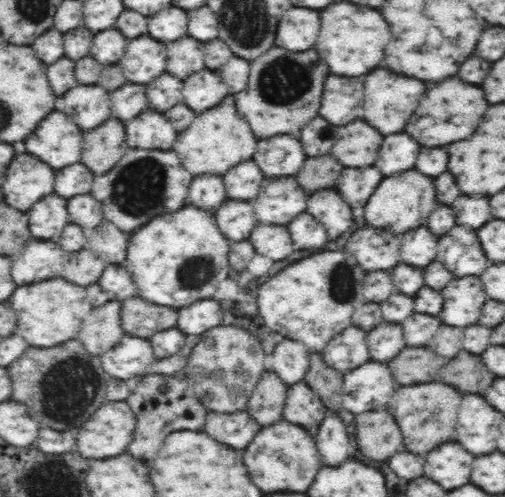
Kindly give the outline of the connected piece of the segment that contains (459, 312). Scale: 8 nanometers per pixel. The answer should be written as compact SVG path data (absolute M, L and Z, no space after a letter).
M477 276L453 280L441 292L445 298L441 310L441 318L445 324L465 328L479 322L481 306L485 304L487 298L483 292L483 284Z

